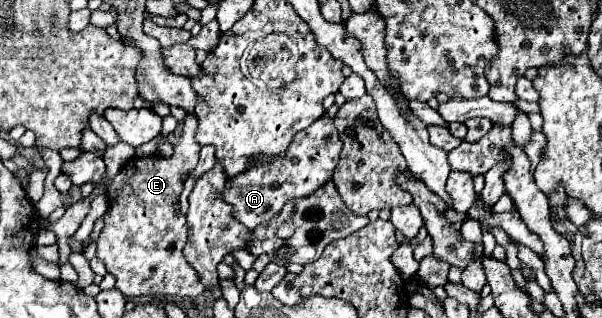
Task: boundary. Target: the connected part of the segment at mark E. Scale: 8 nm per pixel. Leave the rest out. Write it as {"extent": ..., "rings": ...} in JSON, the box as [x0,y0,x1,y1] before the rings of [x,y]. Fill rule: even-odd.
{"extent":[97,114,205,298],"rings":[[[188,114],[171,158],[131,158],[115,180],[107,184],[109,210],[103,216],[105,226],[97,240],[97,258],[107,266],[107,272],[117,278],[115,288],[119,288],[125,296],[167,294],[195,298],[205,292],[197,272],[183,256],[189,228],[185,214],[179,210],[183,176],[191,174],[201,149],[195,140],[197,128],[197,118]]]}

